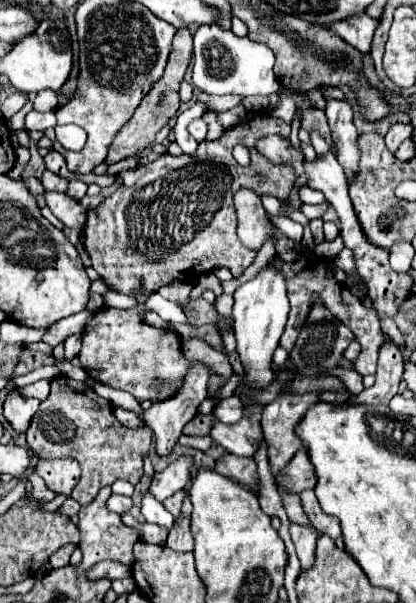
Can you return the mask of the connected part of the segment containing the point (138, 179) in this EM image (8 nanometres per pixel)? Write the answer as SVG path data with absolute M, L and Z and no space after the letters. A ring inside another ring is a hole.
M254 111L244 121L240 121L236 127L224 131L224 137L208 143L208 159L202 161L196 155L180 155L172 157L164 153L156 161L144 167L136 167L132 171L120 173L124 179L124 185L114 191L108 199L104 199L102 205L88 211L88 221L84 227L84 245L90 253L92 267L104 277L106 285L114 291L132 295L136 291L138 283L144 281L142 291L152 293L160 289L162 285L168 285L172 281L196 281L200 275L212 271L214 267L226 267L232 271L234 277L240 277L248 265L252 265L256 251L244 247L236 235L236 211L232 197L238 189L250 187L258 195L278 195L286 197L292 189L294 171L292 167L274 165L266 157L262 157L254 143L262 139L264 135L290 135L290 125L286 125L282 119L272 117L270 113ZM236 145L244 145L250 149L250 165L242 167L232 157L232 149Z

